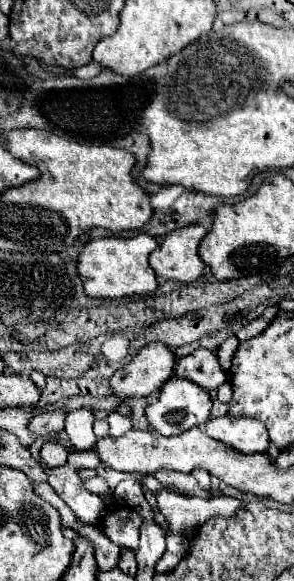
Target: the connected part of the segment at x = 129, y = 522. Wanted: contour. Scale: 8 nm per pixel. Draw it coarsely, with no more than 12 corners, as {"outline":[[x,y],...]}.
{"outline":[[121,504],[99,530],[111,542],[135,550],[143,518]]}

